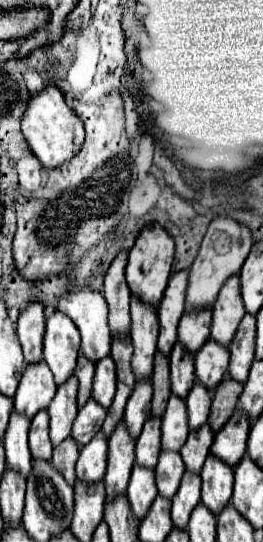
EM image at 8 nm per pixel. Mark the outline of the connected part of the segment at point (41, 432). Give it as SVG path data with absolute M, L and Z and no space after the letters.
M47 410L39 412L33 420L31 420L31 428L29 428L29 448L31 448L31 456L33 460L51 460L51 440L49 440L49 416Z

